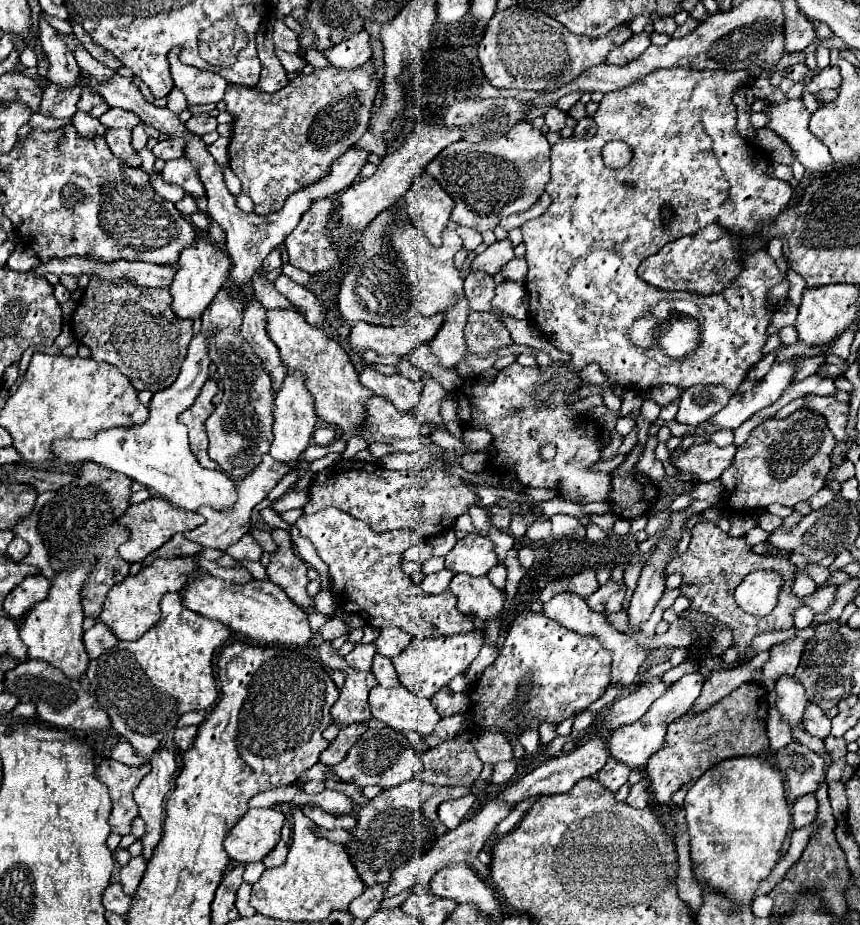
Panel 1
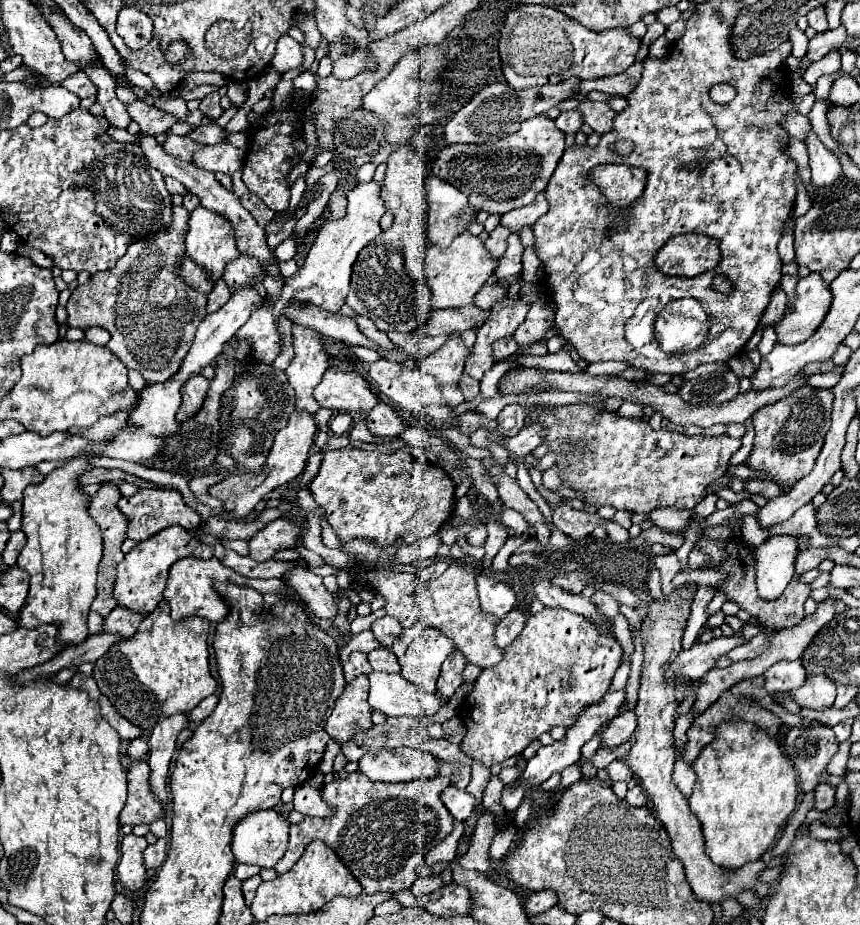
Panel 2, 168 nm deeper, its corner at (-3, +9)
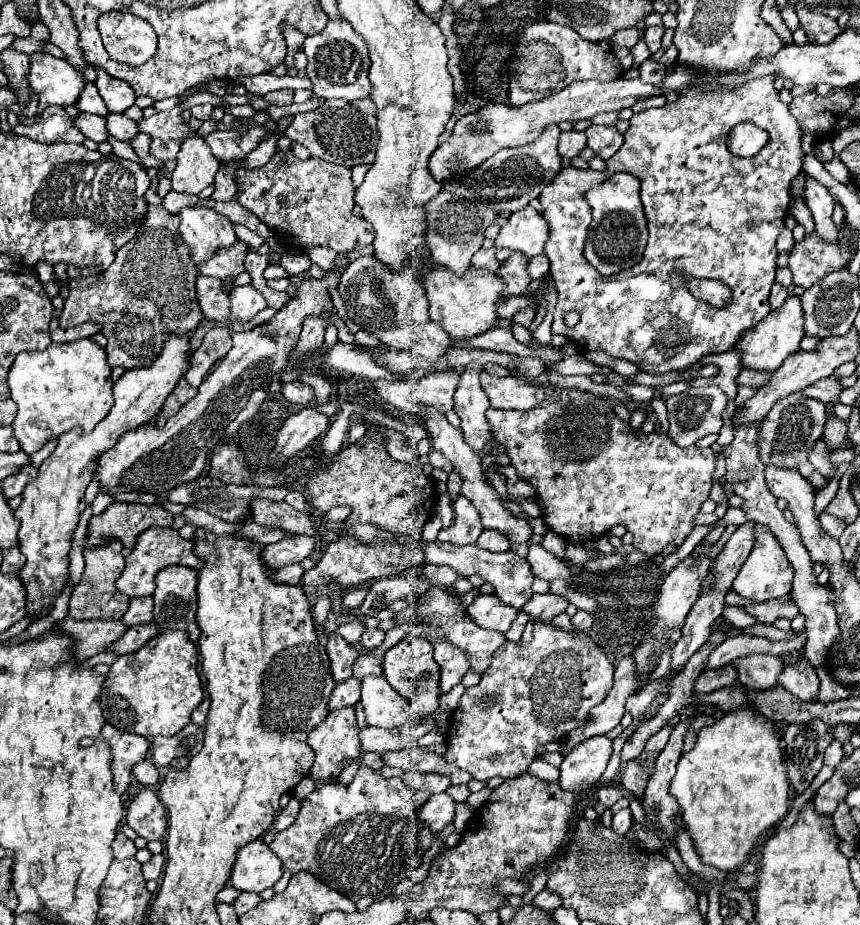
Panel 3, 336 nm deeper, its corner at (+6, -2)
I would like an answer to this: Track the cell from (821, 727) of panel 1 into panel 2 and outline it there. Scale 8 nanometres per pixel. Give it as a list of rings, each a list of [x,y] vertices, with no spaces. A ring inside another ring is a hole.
[[[807,674],[807,682],[793,696],[801,708],[829,708],[835,700],[835,684],[823,674]]]

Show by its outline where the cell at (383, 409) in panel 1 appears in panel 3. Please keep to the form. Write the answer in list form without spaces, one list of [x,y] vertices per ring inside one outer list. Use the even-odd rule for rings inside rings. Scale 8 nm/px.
[[[294,381],[294,383],[284,383],[282,387],[282,395],[294,403],[294,405],[302,405],[306,407],[308,403],[314,401],[314,389],[310,385],[304,385],[300,381]]]

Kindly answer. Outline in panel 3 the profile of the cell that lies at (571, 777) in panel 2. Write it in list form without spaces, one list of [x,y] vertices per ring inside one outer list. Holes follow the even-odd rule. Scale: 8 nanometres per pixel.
[[[598,735],[598,737],[590,737],[582,741],[576,749],[570,751],[570,757],[564,757],[560,765],[560,779],[558,779],[560,787],[572,793],[582,793],[584,789],[590,789],[602,777],[610,761],[610,755],[612,755],[612,739],[608,739],[606,735]]]

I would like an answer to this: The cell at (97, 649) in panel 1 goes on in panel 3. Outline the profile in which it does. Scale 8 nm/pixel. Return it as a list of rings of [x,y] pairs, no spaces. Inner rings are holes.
[[[152,597],[130,599],[130,607],[124,613],[122,623],[128,625],[128,627],[130,625],[150,625],[150,621],[152,621],[152,607],[154,607]]]

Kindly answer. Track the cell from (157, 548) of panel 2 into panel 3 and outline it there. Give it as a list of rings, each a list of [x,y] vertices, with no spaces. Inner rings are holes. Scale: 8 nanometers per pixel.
[[[152,527],[142,537],[138,537],[136,547],[132,553],[126,557],[126,567],[122,575],[116,579],[116,589],[122,595],[132,597],[150,597],[154,593],[154,579],[156,573],[168,565],[180,565],[184,563],[190,569],[202,569],[202,561],[194,555],[194,541],[188,541],[180,537],[176,529],[162,529],[162,527]]]

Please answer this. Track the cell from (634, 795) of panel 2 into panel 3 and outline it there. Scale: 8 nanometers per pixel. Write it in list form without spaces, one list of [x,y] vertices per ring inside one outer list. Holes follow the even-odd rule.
[[[620,809],[618,813],[614,813],[614,817],[612,817],[612,829],[616,831],[616,833],[628,833],[628,829],[632,827],[632,813],[630,813],[630,809]]]

